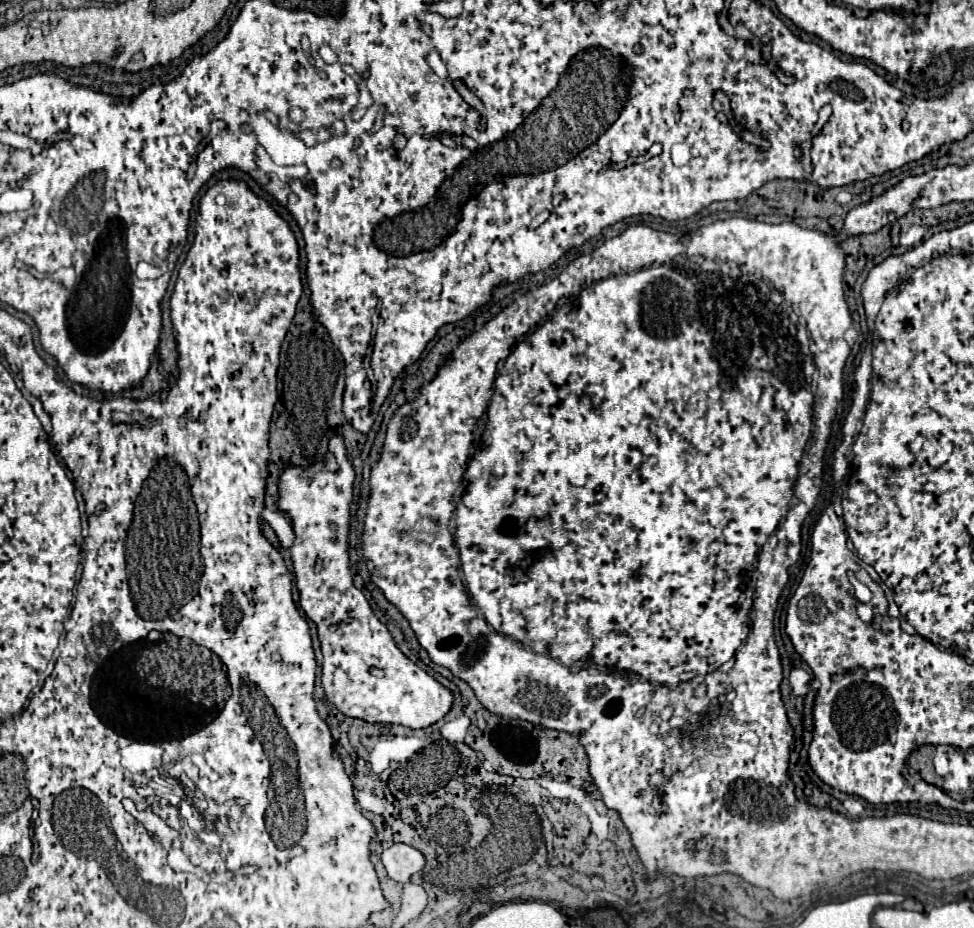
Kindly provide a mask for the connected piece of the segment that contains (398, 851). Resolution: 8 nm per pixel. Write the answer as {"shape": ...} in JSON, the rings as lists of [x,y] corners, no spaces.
{"shape":[[[394,843],[392,847],[382,851],[382,863],[386,867],[386,873],[396,883],[406,883],[414,875],[422,873],[426,867],[426,857],[404,843]]]}

